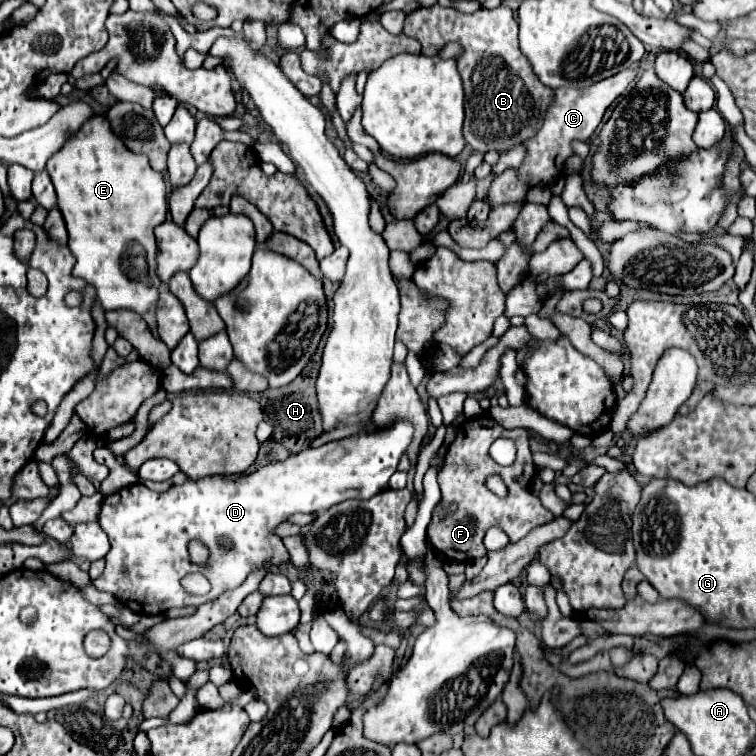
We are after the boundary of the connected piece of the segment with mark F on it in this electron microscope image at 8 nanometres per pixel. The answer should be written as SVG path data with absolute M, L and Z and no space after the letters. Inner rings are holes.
M488 417L488 427L482 425L478 419L468 419L458 427L456 441L448 447L446 463L438 473L438 483L442 489L442 501L436 507L432 521L428 525L428 541L430 545L444 555L448 561L472 561L472 557L484 557L486 549L482 545L482 537L490 527L500 527L509 536L511 543L526 537L534 527L544 525L554 519L554 515L542 507L540 499L530 493L530 483L536 477L536 467L532 461L532 451L528 447L528 431L526 429L506 429L494 419ZM470 429L478 429L470 431ZM498 437L512 437L516 439L518 455L510 467L502 467L488 455L490 443ZM464 463L470 463L472 469L464 471ZM492 473L500 473L504 483L508 485L508 497L498 499L484 487L484 479ZM456 505L456 511L444 513L442 507Z

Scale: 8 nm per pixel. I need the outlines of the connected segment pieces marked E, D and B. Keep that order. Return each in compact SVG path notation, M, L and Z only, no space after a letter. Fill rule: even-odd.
M92 117L88 123L82 125L82 129L48 161L46 165L46 171L50 173L50 179L54 183L54 189L56 189L56 195L58 195L58 209L62 211L64 215L64 221L66 221L66 229L68 229L68 247L70 251L74 253L76 257L76 267L74 267L74 277L80 277L84 279L86 283L90 283L94 289L96 289L96 297L98 301L102 303L102 307L106 311L112 311L112 309L130 309L138 315L146 315L150 309L156 309L156 303L158 303L158 297L160 297L160 285L162 281L158 279L156 275L156 241L154 241L154 227L160 225L164 219L166 219L166 213L168 213L168 203L166 203L166 187L164 187L164 177L160 173L156 173L146 155L136 155L136 153L130 153L124 143L110 131L110 125L106 119L102 117ZM144 255L144 269L140 267L134 267L134 257L142 257Z
M398 421L398 423L394 423L390 429L384 429L384 431L378 431L378 433L358 433L358 435L352 435L352 437L346 437L346 439L338 439L338 441L326 443L326 445L322 445L322 447L318 447L318 449L314 449L314 447L304 449L304 451L300 451L298 455L290 455L290 457L288 457L286 461L282 461L282 463L272 463L272 465L260 467L258 471L254 471L254 473L250 473L250 475L240 475L240 477L236 477L236 479L224 479L224 477L218 477L218 475L216 475L216 477L204 477L204 479L198 479L198 481L188 479L184 485L172 485L172 487L170 487L168 491L164 491L164 493L150 491L150 489L146 489L144 485L130 485L130 487L126 487L126 489L120 489L120 491L116 491L116 493L104 497L104 501L102 501L102 509L100 509L98 523L100 523L100 527L106 531L106 535L110 537L112 549L110 549L108 555L104 557L104 559L106 559L106 569L104 569L104 573L94 581L94 587L100 589L100 591L112 593L124 607L132 609L132 611L138 613L138 615L144 615L144 613L146 613L146 615L156 615L156 613L164 613L164 611L170 609L170 607L188 607L188 605L198 607L198 605L202 605L202 603L206 603L206 601L212 601L212 599L216 599L220 593L224 593L224 591L228 591L228 589L236 589L238 585L242 585L250 571L254 571L254 569L266 565L268 561L270 561L270 567L288 561L288 551L284 549L280 537L274 535L274 529L276 529L282 521L286 521L290 515L294 515L294 513L322 513L322 511L326 511L328 507L332 507L332 505L336 505L336 503L342 503L342 501L346 501L346 499L370 499L370 497L374 497L378 491L384 491L384 489L388 487L388 479L390 479L392 473L398 469L400 457L404 455L406 447L410 447L412 437L414 437L414 425L412 425L410 421ZM190 539L200 539L200 541L204 541L206 547L210 549L210 565L208 565L208 569L206 569L206 567L192 565L190 555L188 555L188 541L190 541ZM122 569L126 569L128 575L122 575ZM194 571L200 571L200 573L210 581L212 589L210 589L206 595L190 595L190 593L180 585L180 579L182 579L184 575L188 575L188 573L194 573Z
M432 5L432 7L420 7L412 13L408 13L406 23L404 23L404 35L418 39L422 45L422 55L436 55L440 49L448 43L458 43L464 51L458 55L458 71L464 81L464 91L466 91L466 119L464 119L464 139L470 147L488 151L488 149L510 149L514 145L520 145L526 139L532 139L538 129L542 127L544 113L548 105L554 99L554 91L538 81L534 75L528 59L522 55L518 49L518 23L514 19L514 11L508 5L498 5L494 9L478 9L476 13L462 13L452 7L442 7L442 5Z

